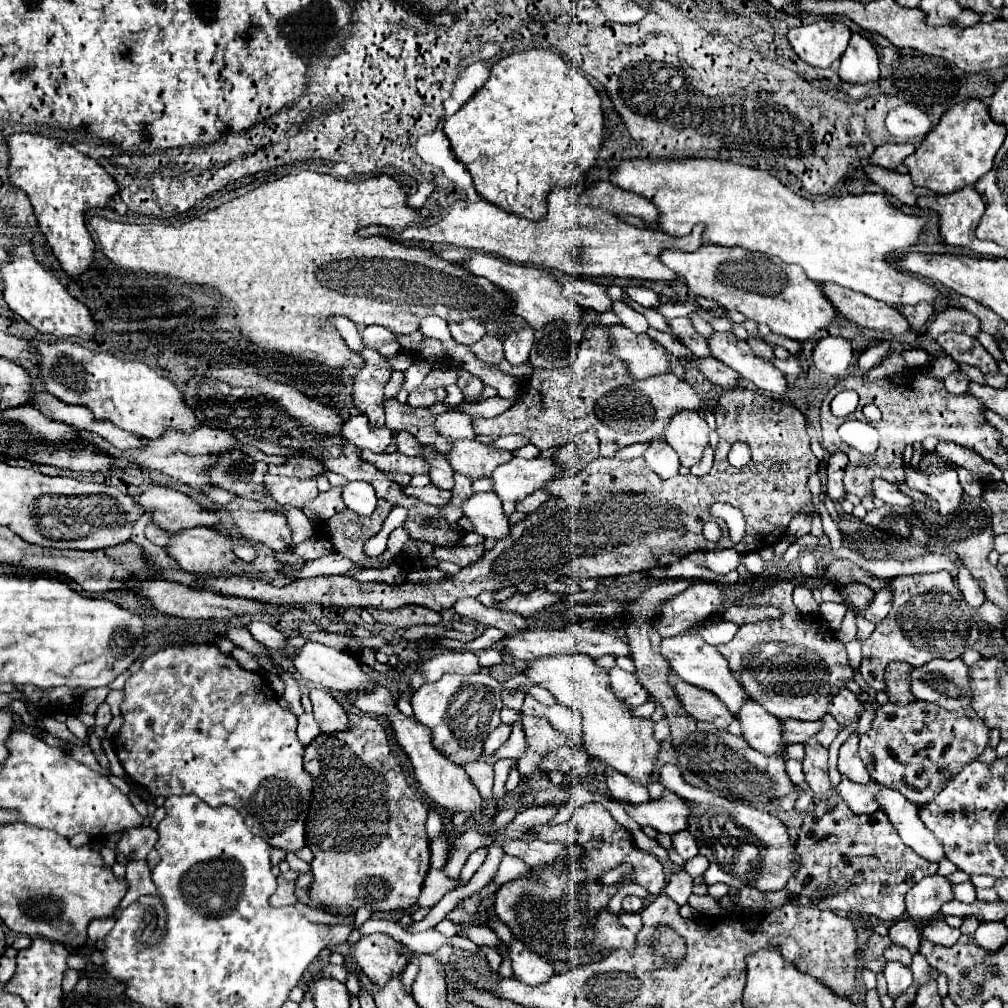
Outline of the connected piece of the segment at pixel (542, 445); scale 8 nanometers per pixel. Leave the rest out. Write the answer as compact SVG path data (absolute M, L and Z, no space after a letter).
M598 321L588 325L590 335L586 331L580 351L570 365L550 371L532 365L530 391L524 389L508 411L492 419L472 417L476 435L498 437L518 433L528 437L538 449L550 449L568 445L576 435L594 427L600 439L600 457L612 457L622 447L658 437L678 409L702 409L702 397L674 373L662 373L642 381L630 377L624 363L610 355L606 327L596 325Z

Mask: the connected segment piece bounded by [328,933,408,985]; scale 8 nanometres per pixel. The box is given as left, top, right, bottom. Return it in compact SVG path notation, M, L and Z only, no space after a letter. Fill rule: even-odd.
M386 933L362 935L356 943L338 943L328 945L330 951L340 955L350 955L358 967L370 977L370 981L382 985L392 973L402 973L408 965L406 957L398 955L398 941Z

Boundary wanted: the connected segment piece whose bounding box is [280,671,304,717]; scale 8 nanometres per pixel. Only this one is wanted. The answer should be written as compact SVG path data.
M282 671L280 679L284 681L284 697L290 703L290 711L300 717L304 713L302 705L300 705L300 689L298 689L298 681L294 679L294 675L290 671Z

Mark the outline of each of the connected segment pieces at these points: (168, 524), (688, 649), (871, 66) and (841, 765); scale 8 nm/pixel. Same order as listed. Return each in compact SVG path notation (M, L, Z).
M154 485L150 491L132 495L132 499L144 509L144 513L150 513L152 523L160 525L160 529L166 531L180 531L200 525L212 527L218 523L218 517L212 511L202 509L188 495L164 485Z
M696 631L678 635L678 637L664 637L660 641L660 645L662 645L662 655L666 657L666 661L670 661L672 671L676 671L686 683L712 691L716 697L720 697L728 705L728 709L732 713L736 713L740 709L740 705L748 699L742 685L734 679L732 671L728 669L726 659L718 653L718 649L714 645L708 645Z
M852 33L848 49L844 51L844 55L840 59L838 75L846 83L878 81L878 77L880 77L878 55L876 55L876 49L872 47L872 43L866 37Z
M852 731L848 739L842 743L838 751L838 771L856 783L866 783L870 775L858 757L858 741L860 741L860 735Z

